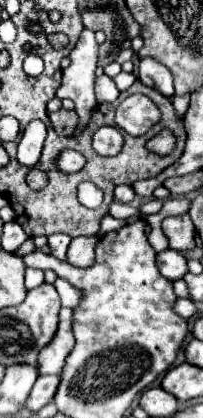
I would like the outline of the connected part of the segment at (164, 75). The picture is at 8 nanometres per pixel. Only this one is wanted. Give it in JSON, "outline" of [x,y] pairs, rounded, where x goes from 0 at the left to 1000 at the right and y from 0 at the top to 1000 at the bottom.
{"outline":[[[709,136],[690,146],[690,170],[680,170],[680,189],[719,203],[768,213],[778,222],[798,222],[808,232],[857,232],[857,199],[847,199],[847,175],[778,151],[749,136]]]}

